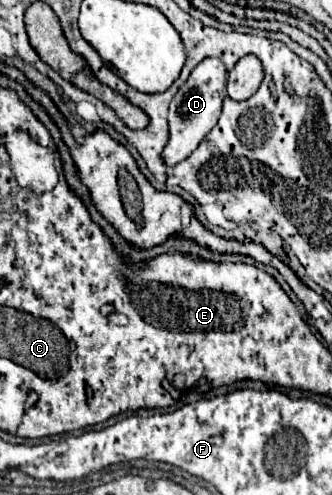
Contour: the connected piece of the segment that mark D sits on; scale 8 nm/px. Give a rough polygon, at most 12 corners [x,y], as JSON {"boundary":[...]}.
{"boundary":[[206,57],[170,101],[168,167],[218,123],[226,67]]}

